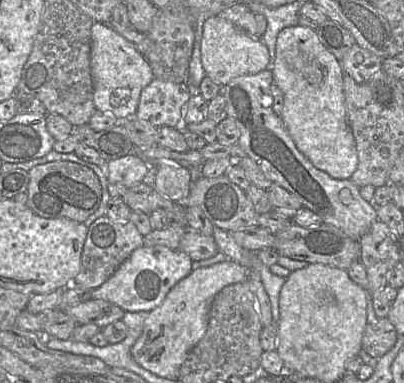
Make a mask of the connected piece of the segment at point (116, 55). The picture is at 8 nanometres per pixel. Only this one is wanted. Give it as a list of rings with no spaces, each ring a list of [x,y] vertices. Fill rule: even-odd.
[[[94,22],[91,27],[91,74],[96,109],[125,122],[134,118],[141,91],[154,79],[149,62],[111,25]]]

